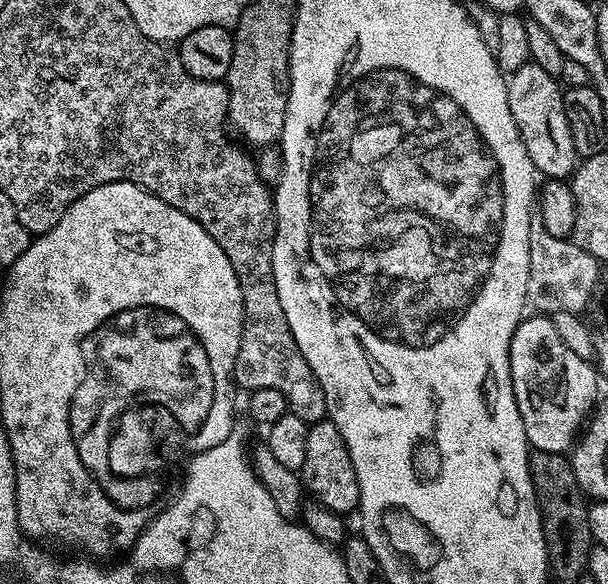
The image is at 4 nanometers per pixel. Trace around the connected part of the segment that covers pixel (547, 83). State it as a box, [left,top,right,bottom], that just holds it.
[507,63,577,179]

